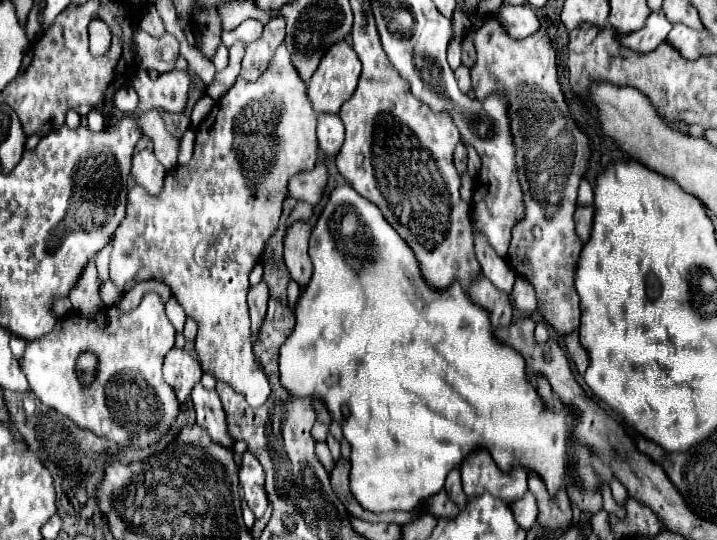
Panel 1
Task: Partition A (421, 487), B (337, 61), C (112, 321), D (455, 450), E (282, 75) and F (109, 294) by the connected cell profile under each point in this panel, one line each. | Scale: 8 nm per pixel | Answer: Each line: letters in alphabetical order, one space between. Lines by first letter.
A D
B
C
E
F

